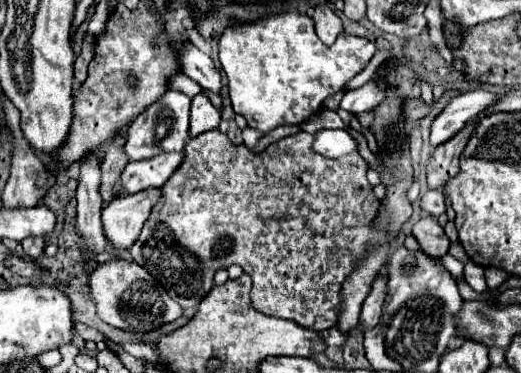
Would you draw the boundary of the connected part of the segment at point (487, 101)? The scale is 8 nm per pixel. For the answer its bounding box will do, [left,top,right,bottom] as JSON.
[431,89,499,147]

